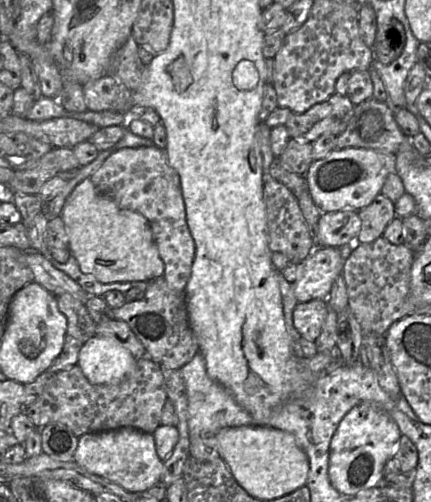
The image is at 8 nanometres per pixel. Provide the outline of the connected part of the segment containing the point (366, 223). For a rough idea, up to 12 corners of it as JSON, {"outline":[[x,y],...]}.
{"outline":[[382,193],[358,211],[356,243],[382,237],[396,216],[394,203]]}

